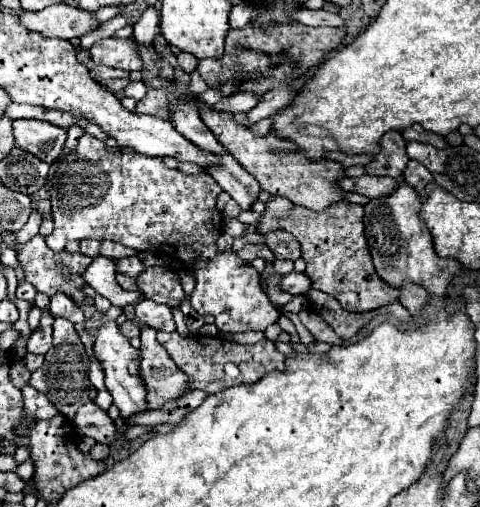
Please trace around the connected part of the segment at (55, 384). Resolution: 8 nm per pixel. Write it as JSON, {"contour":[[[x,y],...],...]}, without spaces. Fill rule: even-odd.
{"contour":[[[55,317],[53,323],[53,347],[45,353],[45,363],[37,371],[33,371],[29,385],[35,387],[39,393],[43,393],[61,415],[67,419],[73,419],[77,409],[89,401],[89,357],[85,353],[85,347],[73,327],[67,319]]]}

